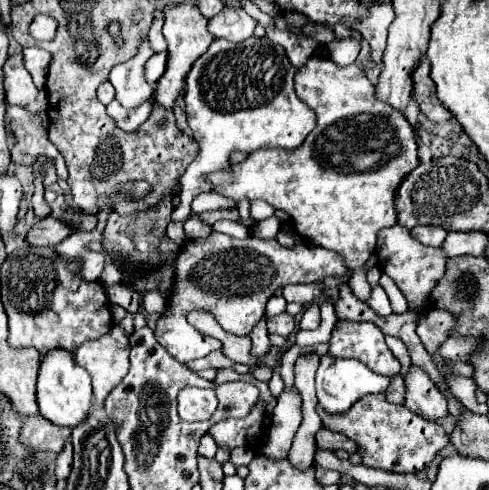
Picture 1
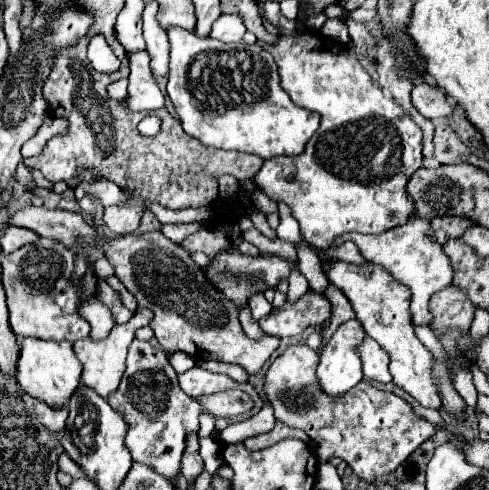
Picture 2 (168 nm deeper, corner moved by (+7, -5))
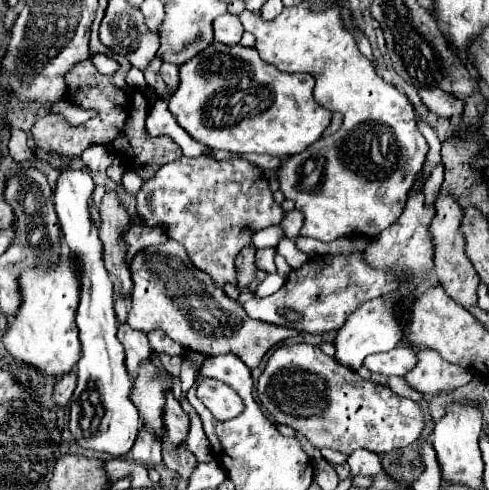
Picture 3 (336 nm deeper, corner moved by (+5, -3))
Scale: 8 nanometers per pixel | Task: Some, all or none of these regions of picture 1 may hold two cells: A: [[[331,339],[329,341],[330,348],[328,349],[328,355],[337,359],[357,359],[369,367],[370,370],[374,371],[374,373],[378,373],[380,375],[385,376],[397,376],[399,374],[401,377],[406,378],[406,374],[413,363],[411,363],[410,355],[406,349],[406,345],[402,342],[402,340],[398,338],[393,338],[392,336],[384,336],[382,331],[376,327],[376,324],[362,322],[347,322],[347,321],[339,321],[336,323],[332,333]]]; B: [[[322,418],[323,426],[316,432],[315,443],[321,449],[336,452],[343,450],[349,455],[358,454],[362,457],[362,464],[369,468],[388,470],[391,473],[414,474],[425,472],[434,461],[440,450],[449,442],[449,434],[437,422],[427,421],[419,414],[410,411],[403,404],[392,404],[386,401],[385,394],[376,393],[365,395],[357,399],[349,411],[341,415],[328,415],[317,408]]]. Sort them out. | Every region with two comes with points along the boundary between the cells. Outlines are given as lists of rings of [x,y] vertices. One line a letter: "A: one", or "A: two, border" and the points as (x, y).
A: two, border (385, 336), (385, 342), (400, 363), (399, 373)
B: two, border (322, 426), (351, 438), (356, 444), (357, 453)

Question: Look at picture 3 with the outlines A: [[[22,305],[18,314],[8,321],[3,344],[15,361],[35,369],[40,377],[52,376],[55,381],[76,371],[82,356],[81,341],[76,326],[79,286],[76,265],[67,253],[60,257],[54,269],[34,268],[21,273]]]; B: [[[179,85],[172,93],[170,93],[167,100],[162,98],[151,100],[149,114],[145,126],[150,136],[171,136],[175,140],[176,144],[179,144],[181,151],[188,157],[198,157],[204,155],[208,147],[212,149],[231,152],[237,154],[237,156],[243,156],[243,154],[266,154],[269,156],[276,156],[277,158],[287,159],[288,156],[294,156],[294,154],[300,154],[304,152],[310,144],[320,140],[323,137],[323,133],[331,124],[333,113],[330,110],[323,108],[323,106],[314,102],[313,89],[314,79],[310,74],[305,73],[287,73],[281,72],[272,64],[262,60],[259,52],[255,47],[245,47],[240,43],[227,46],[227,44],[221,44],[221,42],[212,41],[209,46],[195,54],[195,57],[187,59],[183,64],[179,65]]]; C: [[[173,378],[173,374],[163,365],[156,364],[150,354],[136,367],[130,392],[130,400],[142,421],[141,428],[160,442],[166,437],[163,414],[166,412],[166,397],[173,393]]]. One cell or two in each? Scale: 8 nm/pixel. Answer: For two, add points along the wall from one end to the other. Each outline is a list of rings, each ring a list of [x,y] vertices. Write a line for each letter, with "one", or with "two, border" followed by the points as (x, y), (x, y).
A: one
B: two, border (167, 100), (167, 109), (176, 121), (206, 148)
C: one

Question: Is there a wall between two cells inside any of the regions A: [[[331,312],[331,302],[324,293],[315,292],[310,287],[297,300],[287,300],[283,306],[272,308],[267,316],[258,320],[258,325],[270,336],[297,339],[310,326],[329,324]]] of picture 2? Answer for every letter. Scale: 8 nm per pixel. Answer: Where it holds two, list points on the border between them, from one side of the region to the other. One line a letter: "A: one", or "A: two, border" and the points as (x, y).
A: one

